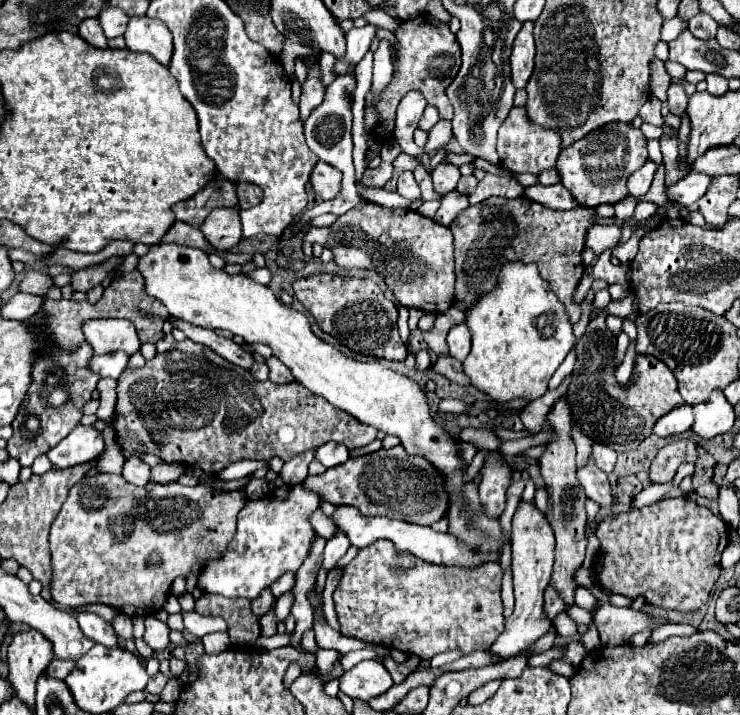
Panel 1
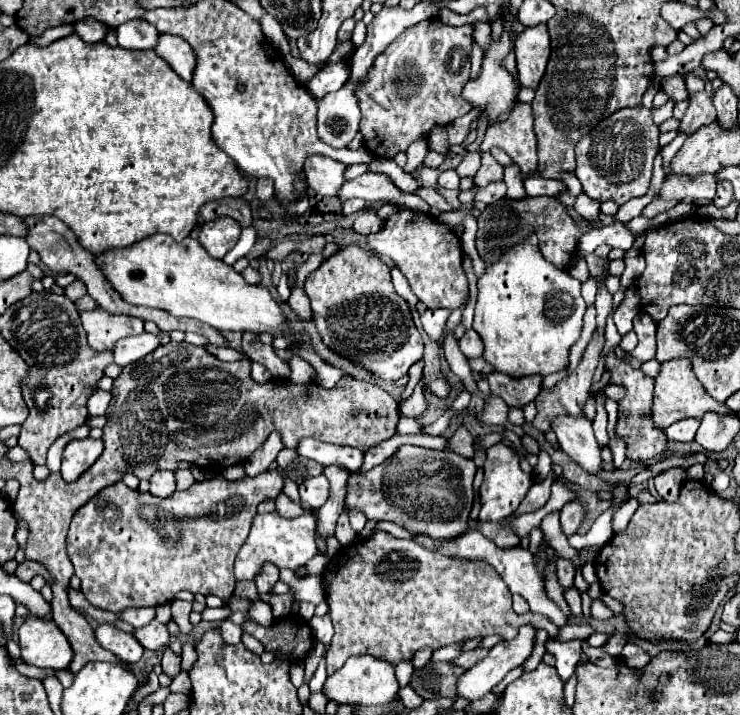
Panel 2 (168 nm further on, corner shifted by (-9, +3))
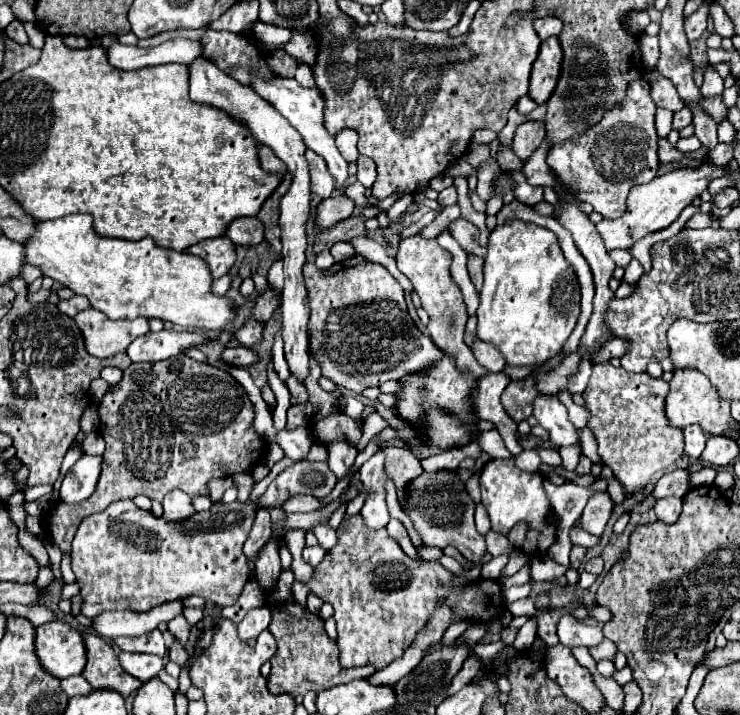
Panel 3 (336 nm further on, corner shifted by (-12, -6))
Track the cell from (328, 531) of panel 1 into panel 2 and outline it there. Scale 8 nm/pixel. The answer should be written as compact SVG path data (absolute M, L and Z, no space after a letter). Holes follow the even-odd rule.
M281 492L275 500L275 507L277 513L279 513L281 517L287 517L287 519L293 519L293 517L299 517L299 515L309 513L309 511L305 511L303 507L299 507L297 503L293 503L283 492Z

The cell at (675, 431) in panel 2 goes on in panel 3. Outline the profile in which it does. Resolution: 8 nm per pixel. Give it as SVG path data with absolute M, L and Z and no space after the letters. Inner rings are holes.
M686 426L684 428L684 454L692 458L700 458L704 446L706 446L704 430L700 430L700 426Z

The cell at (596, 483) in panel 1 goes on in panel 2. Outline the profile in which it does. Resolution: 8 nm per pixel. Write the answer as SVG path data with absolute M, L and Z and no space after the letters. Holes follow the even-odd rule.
M557 415L551 421L551 431L557 435L561 449L587 473L601 471L601 447L597 445L591 421L585 415Z

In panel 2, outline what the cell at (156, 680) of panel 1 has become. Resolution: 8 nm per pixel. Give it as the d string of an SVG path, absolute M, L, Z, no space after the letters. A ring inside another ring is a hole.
M169 647L163 651L163 661L161 661L161 667L163 671L169 675L169 677L175 677L179 675L181 671L181 655L173 653Z

